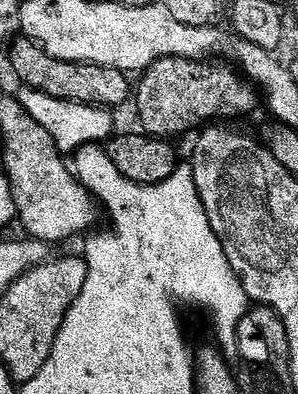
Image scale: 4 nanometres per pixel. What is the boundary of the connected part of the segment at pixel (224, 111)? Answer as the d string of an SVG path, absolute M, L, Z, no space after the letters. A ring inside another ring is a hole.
M161 58L141 71L139 78L142 79L136 82L138 118L142 121L141 129L152 138L174 140L177 134L197 131L211 120L250 114L260 106L259 91L233 65L218 60Z

